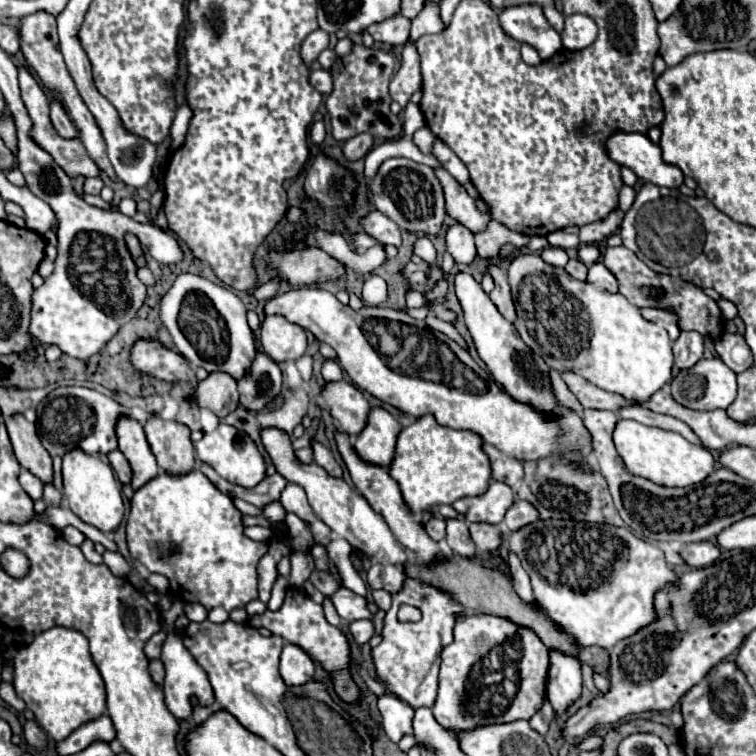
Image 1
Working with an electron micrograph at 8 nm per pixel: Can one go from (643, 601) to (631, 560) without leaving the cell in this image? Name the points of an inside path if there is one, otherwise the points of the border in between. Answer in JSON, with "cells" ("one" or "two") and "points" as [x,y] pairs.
{"cells":"one","points":[[642,581]]}

